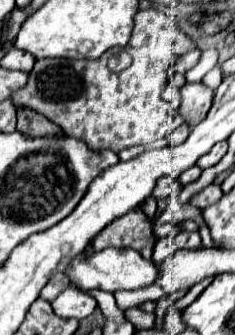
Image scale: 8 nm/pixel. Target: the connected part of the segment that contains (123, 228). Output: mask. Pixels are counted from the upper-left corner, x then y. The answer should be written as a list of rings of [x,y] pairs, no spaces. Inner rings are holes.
[[[129,211],[107,225],[91,242],[95,251],[107,247],[137,249],[145,259],[151,259],[155,237],[151,231],[151,221],[143,211]]]

